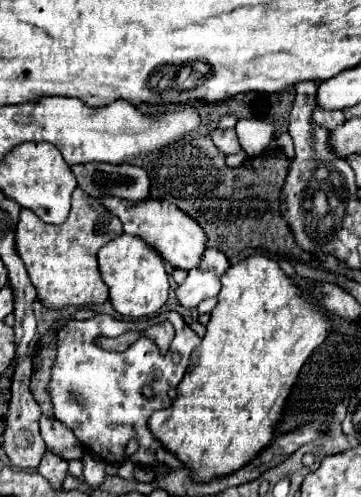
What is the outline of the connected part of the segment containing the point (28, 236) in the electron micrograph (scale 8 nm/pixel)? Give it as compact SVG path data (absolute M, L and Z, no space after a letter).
M81 188L73 192L69 218L55 226L45 224L33 210L23 208L17 224L17 252L25 262L29 278L37 288L39 300L49 308L103 304L109 288L101 278L97 252L101 246L123 234L121 220L105 206L87 196Z

